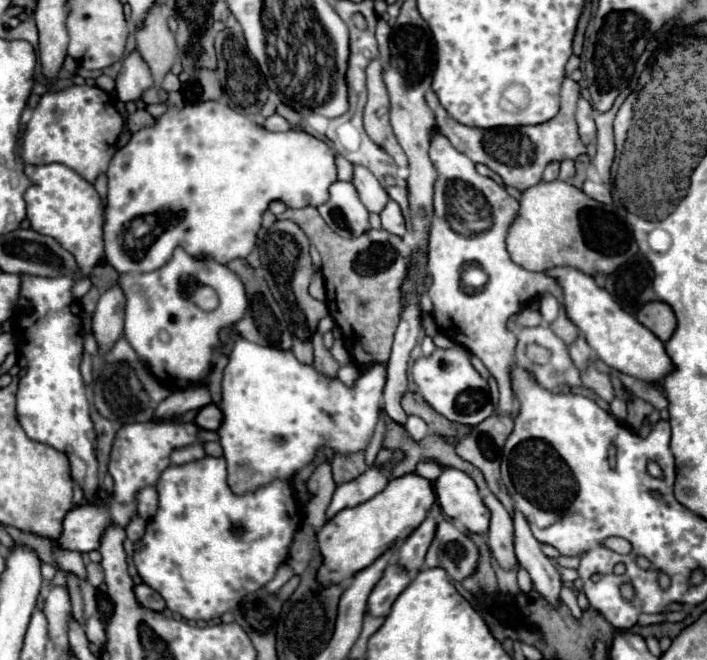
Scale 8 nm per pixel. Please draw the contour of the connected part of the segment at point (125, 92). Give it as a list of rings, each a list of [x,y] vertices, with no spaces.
[[[135,49],[123,59],[123,69],[117,75],[117,97],[127,103],[141,97],[141,93],[155,85],[149,65],[143,61],[141,53]]]

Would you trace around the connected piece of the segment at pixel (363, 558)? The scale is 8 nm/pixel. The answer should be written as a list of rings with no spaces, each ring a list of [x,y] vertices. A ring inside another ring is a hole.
[[[411,473],[399,479],[391,479],[381,493],[363,505],[339,511],[317,531],[319,553],[323,559],[317,569],[317,583],[323,587],[339,585],[353,577],[357,571],[369,567],[381,553],[397,545],[397,541],[405,541],[427,517],[427,511],[433,503],[435,493],[431,483]]]

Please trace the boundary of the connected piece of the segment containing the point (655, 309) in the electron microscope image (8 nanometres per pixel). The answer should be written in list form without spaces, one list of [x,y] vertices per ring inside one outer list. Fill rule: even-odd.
[[[651,301],[645,303],[639,311],[637,311],[637,321],[641,325],[645,325],[649,331],[653,331],[663,343],[671,337],[671,333],[675,331],[675,315],[669,309],[667,303],[663,301]]]

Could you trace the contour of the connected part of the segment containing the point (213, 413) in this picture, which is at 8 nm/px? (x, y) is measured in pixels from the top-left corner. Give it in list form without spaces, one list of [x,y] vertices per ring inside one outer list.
[[[215,403],[203,407],[197,411],[197,417],[195,417],[195,425],[199,425],[201,429],[211,429],[211,431],[217,431],[221,423],[221,413],[217,409]]]

